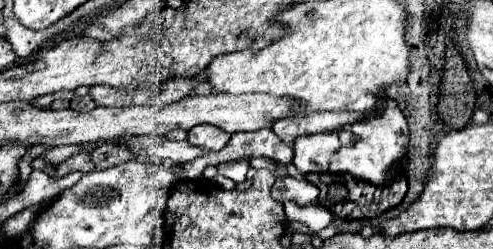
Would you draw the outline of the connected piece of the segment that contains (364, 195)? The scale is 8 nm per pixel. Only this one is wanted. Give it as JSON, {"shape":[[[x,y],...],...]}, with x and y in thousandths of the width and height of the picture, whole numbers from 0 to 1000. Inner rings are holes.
{"shape":[[[700,707],[704,787],[696,795],[696,811],[675,811],[675,827],[671,827],[671,803],[663,795],[667,739],[651,731],[651,715],[639,715],[631,731],[639,731],[639,747],[651,763],[647,819],[671,835],[688,876],[700,876],[700,884],[761,876],[773,851],[801,835],[826,771],[822,707],[809,707],[809,723],[801,723],[801,739],[785,739],[785,755],[761,755],[757,739],[744,739],[736,723]]]}

